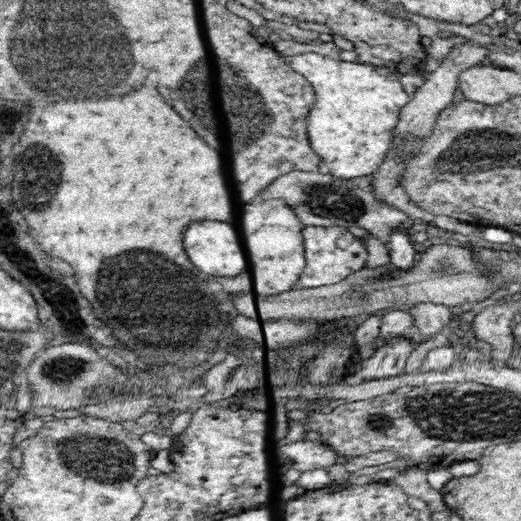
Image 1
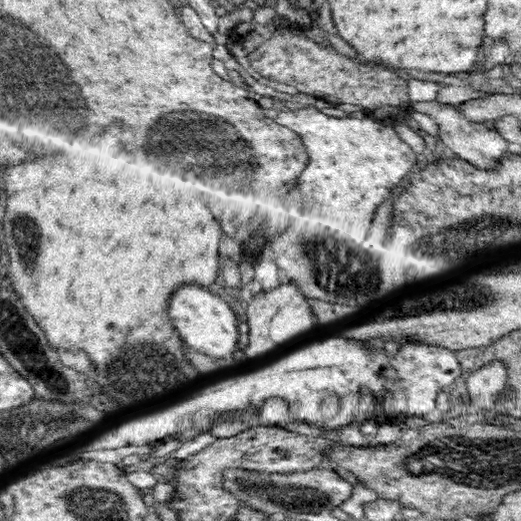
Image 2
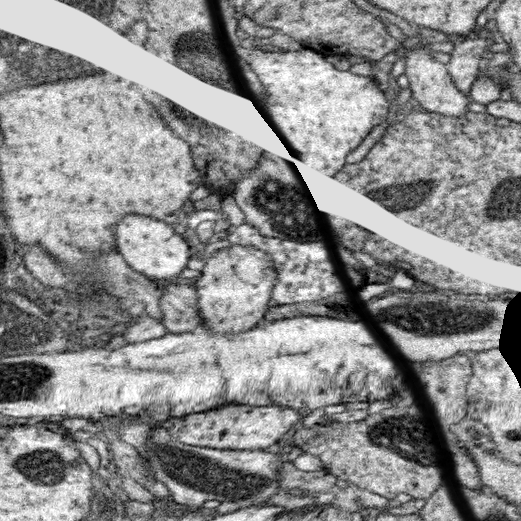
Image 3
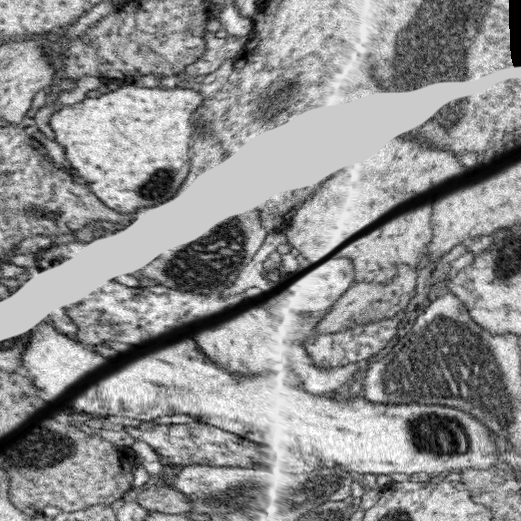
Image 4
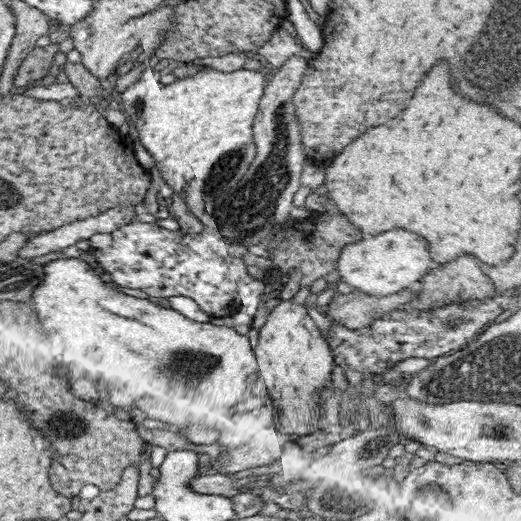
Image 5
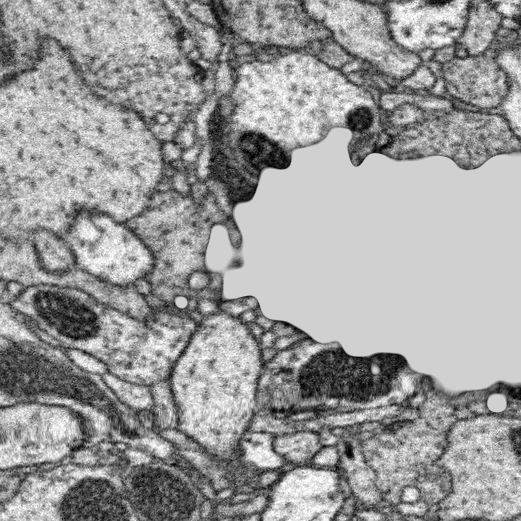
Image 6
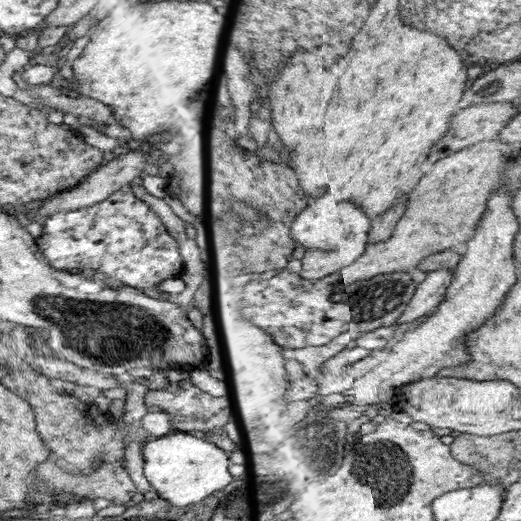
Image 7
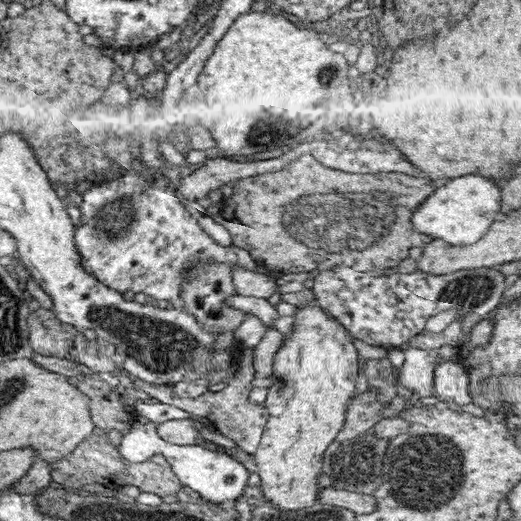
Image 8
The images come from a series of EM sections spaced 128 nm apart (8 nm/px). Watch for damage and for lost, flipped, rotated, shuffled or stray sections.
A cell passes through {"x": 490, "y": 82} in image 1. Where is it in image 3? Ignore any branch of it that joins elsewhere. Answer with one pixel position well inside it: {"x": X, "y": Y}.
{"x": 433, "y": 87}

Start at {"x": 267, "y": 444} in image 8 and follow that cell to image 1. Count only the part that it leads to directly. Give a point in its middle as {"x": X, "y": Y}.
{"x": 264, "y": 240}

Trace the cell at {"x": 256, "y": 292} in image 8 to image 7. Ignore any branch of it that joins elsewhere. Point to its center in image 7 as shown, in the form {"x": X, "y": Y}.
{"x": 192, "y": 273}

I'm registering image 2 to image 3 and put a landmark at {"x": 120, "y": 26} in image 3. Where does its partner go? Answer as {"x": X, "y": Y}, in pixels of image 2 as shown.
{"x": 84, "y": 117}

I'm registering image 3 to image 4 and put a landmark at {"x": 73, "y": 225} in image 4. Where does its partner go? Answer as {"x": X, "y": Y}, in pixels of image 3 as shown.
{"x": 340, "y": 232}

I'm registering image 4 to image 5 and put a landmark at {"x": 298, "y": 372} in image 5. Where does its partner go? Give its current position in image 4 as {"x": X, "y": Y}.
{"x": 254, "y": 367}

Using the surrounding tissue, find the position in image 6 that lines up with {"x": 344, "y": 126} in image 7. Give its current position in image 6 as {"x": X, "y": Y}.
{"x": 84, "y": 135}

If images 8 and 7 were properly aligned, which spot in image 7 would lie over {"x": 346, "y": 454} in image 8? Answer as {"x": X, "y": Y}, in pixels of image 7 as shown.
{"x": 302, "y": 441}

